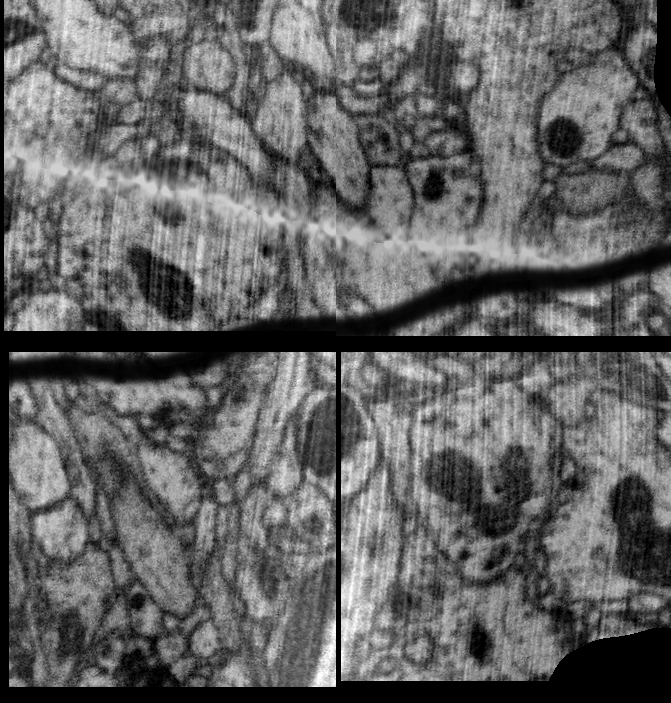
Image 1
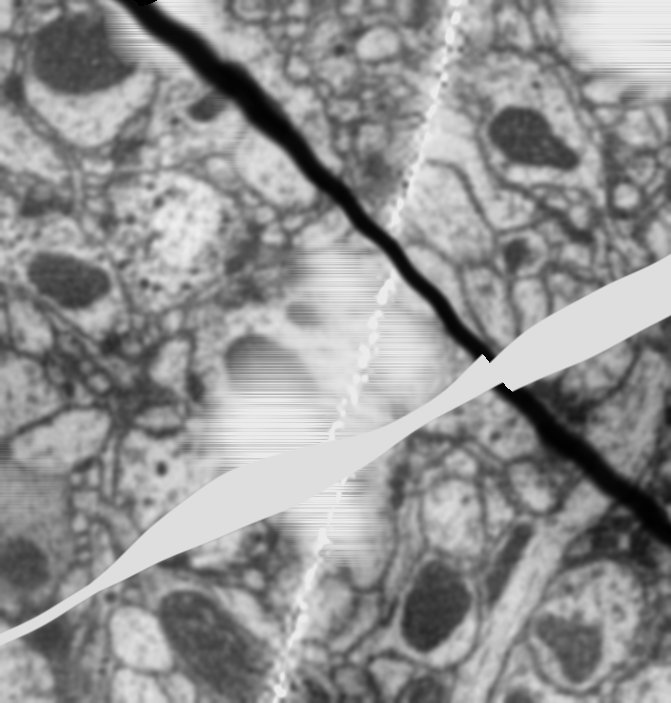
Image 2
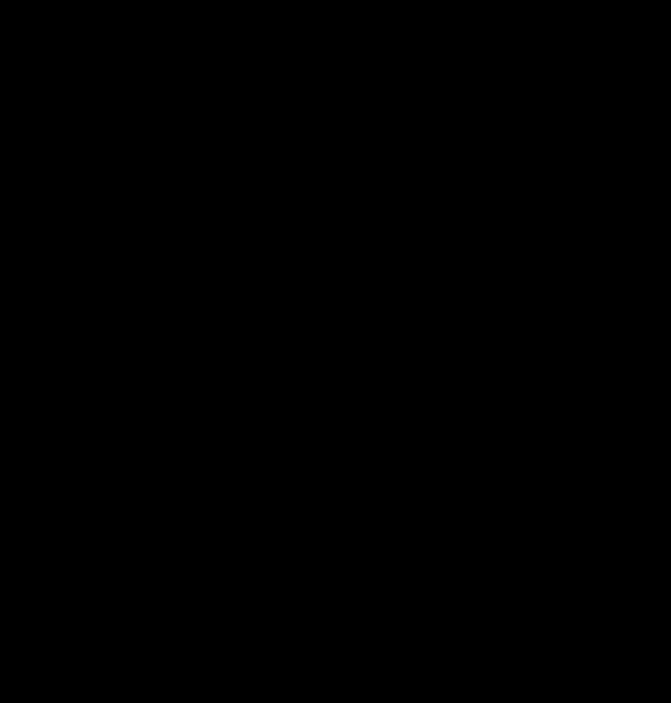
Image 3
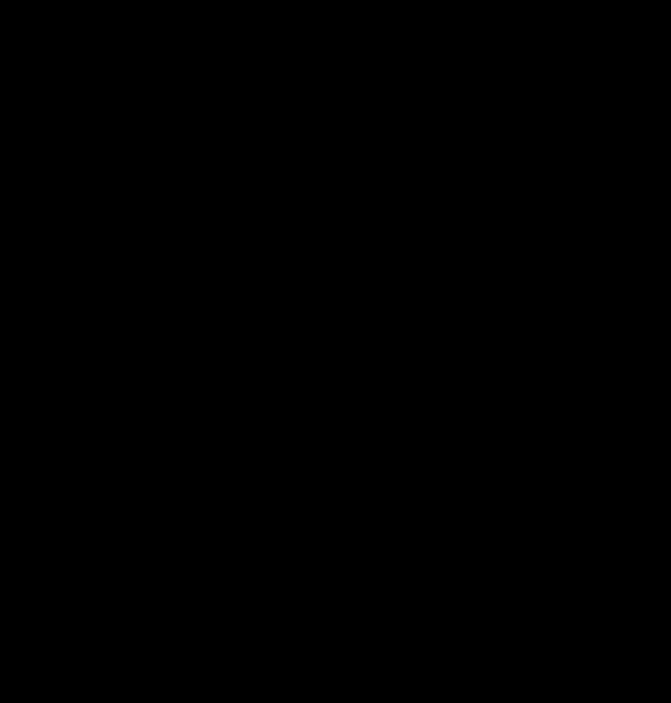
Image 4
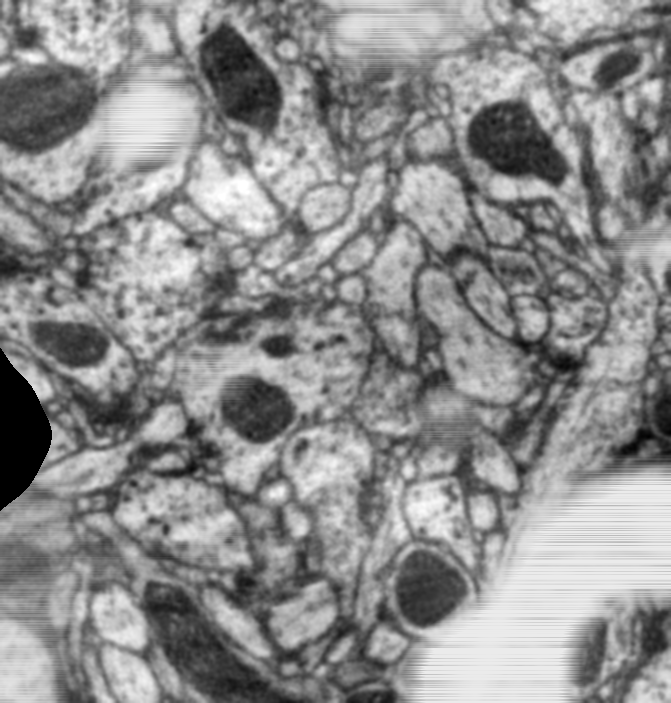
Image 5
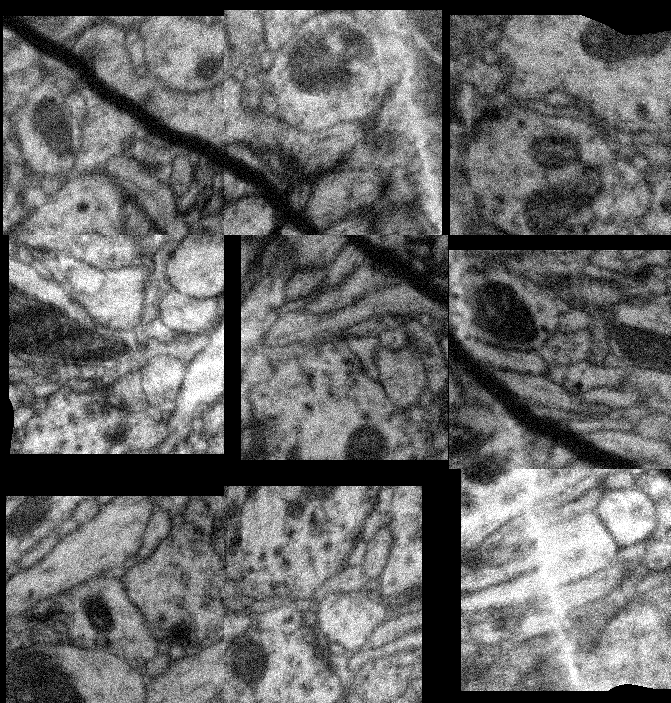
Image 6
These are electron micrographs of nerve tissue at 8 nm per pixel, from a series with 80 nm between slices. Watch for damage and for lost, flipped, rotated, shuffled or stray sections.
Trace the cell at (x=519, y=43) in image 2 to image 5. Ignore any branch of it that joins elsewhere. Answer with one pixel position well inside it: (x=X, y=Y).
(x=472, y=9)

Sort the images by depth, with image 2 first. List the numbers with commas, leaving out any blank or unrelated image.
2, 5, 1, 6

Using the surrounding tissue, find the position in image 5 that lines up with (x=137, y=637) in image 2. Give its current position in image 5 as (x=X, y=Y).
(x=123, y=626)

